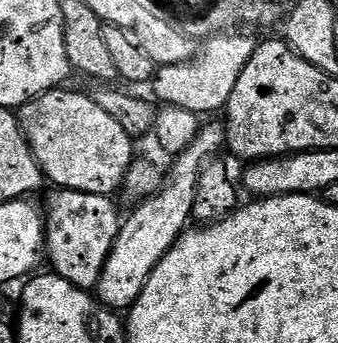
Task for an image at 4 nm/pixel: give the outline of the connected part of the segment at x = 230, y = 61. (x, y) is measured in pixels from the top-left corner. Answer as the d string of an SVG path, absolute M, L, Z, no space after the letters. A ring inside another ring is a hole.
M247 31L217 33L206 38L188 61L158 66L153 78L154 100L164 106L185 107L185 111L200 115L226 110L233 87L237 87L237 79L241 79L241 71L245 71L245 63L253 59L257 41L250 36L254 37Z

